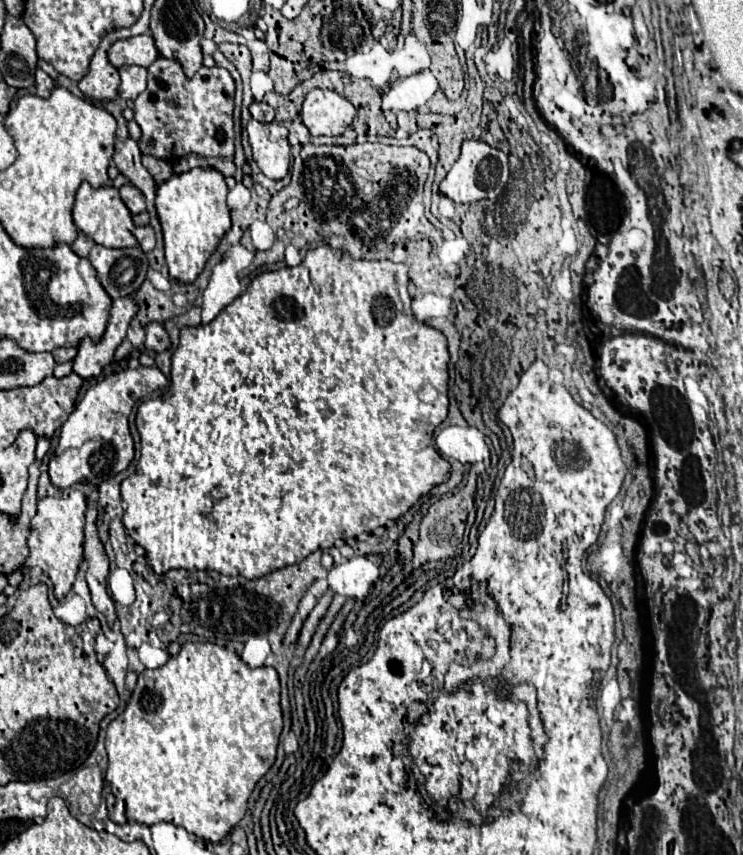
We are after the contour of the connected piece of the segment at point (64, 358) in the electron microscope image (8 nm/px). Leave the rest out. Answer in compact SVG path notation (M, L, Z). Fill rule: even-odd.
M72 346L72 348L56 348L52 354L56 358L56 364L62 364L62 362L68 362L68 360L74 360L78 348Z

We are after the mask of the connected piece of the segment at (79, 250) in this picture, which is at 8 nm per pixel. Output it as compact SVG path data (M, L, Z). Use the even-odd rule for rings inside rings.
M78 232L78 238L74 240L74 244L70 246L78 256L88 256L88 252L90 252L90 248L94 246L94 242L86 236L86 234L82 234L82 232Z

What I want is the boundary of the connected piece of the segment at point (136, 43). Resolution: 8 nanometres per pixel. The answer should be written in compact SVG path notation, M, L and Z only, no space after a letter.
M140 34L140 36L126 38L126 40L118 40L108 50L110 64L114 64L116 68L120 68L124 64L136 64L136 66L148 68L158 56L160 54L158 54L154 38L150 34Z

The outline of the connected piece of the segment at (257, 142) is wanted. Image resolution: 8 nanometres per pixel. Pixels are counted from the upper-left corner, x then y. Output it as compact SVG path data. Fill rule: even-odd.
M250 120L246 130L250 136L254 162L268 178L282 180L290 168L288 130L278 122L262 124L258 120Z

